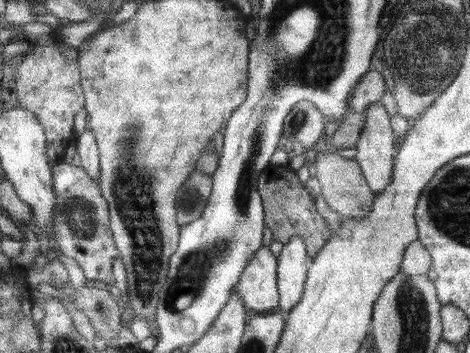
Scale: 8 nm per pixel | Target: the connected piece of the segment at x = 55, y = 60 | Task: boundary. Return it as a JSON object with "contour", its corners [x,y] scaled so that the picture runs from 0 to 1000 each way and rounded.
{"contour":[[[79,130],[47,167],[34,204],[34,252],[43,300],[72,317],[98,368],[109,465],[136,459],[140,425],[157,399],[155,346],[168,312],[183,306],[177,212],[166,164],[145,173],[121,130]]]}

